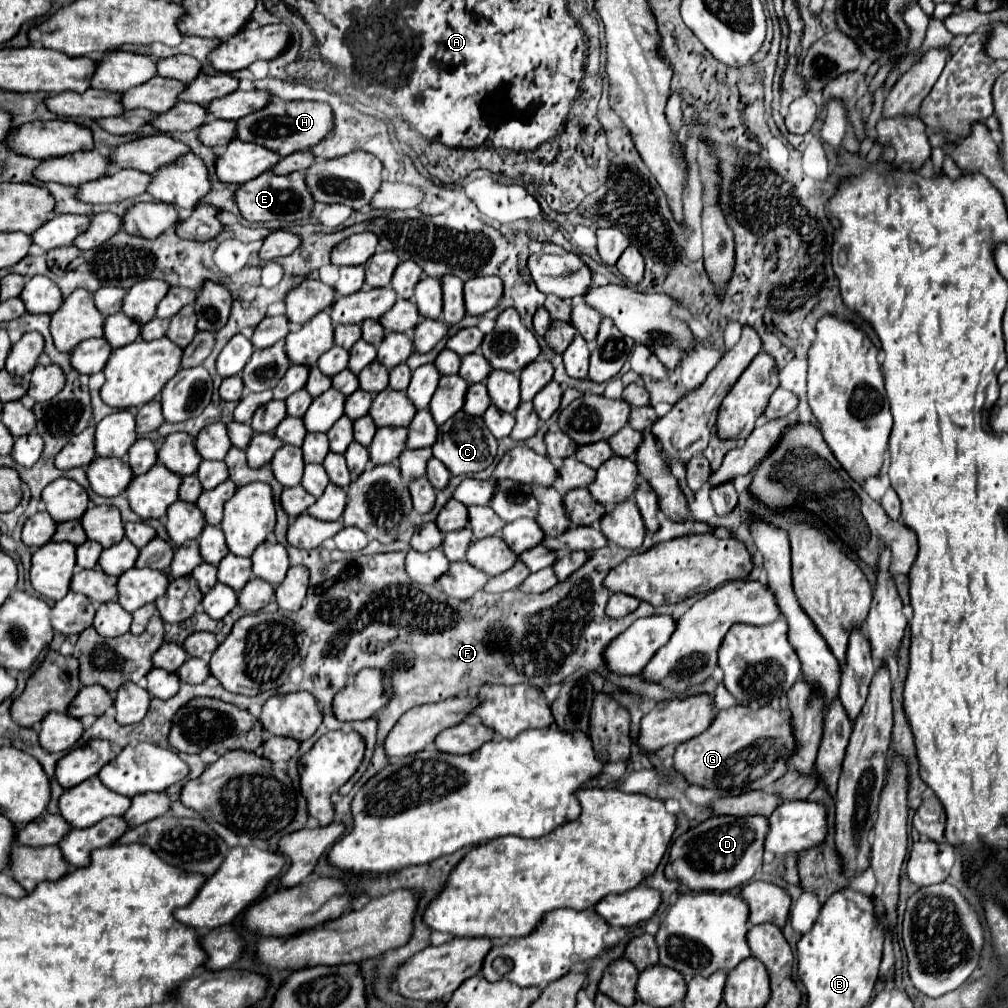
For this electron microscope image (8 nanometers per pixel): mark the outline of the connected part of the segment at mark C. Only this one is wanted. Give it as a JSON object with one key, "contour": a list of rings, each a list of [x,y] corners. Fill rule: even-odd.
{"contour":[[[465,411],[453,415],[445,425],[439,427],[439,439],[433,445],[433,455],[453,473],[453,475],[473,475],[487,469],[497,455],[497,439],[485,429],[481,417],[469,417]]]}

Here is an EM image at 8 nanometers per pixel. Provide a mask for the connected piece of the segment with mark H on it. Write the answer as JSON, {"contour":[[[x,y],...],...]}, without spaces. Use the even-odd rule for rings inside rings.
{"contour":[[[291,101],[291,103],[269,103],[265,109],[259,109],[257,113],[251,113],[249,117],[243,117],[237,121],[237,137],[241,141],[259,143],[267,149],[275,149],[275,153],[281,153],[281,157],[287,157],[289,153],[307,151],[313,145],[321,143],[331,135],[335,127],[333,111],[327,103],[319,101]]]}

